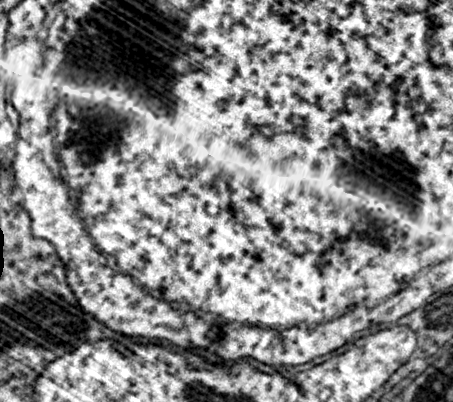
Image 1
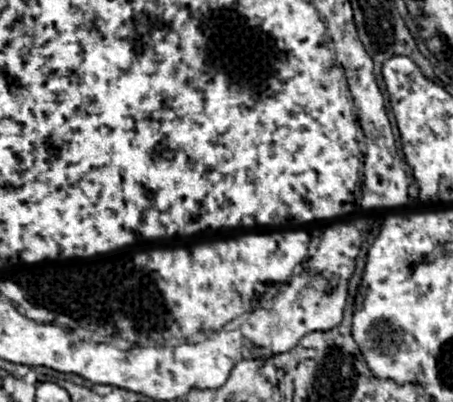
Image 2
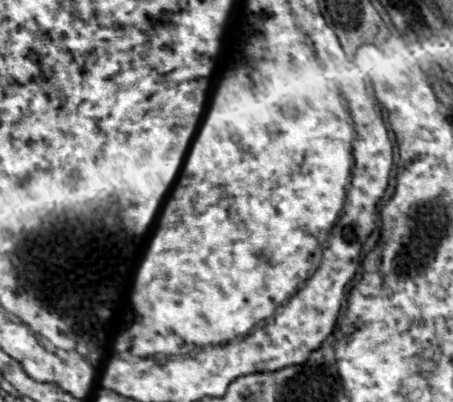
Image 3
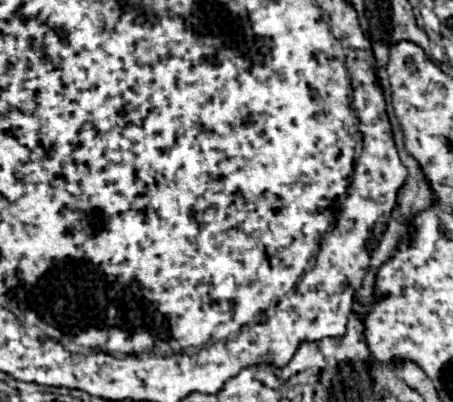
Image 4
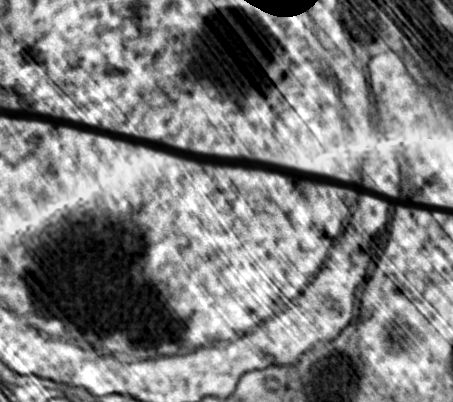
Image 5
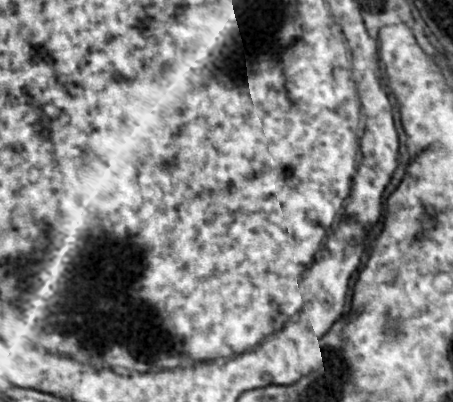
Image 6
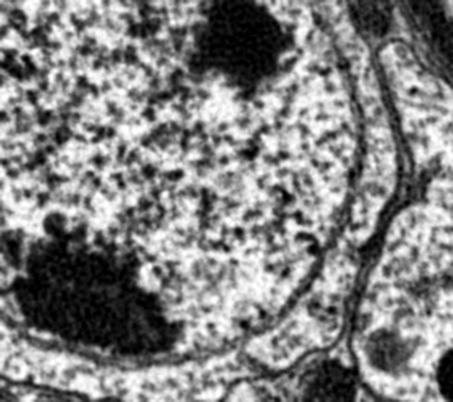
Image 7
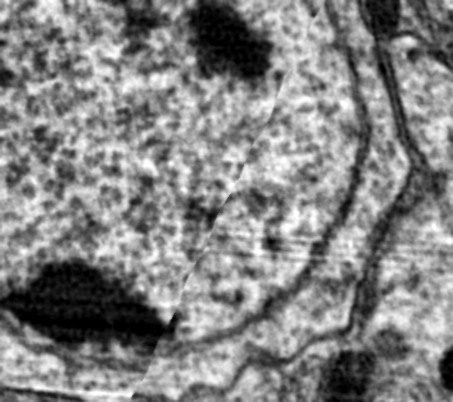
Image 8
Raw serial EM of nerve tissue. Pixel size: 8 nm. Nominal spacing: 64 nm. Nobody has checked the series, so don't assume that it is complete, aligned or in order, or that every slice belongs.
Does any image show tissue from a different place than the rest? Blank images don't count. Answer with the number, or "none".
none

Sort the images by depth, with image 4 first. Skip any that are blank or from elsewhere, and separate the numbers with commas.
4, 8, 2, 7, 5, 6, 1, 3

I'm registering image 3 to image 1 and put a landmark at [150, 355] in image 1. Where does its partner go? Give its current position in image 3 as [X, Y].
[360, 301]

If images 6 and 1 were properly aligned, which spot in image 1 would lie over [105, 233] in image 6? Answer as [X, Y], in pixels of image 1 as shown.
[172, 76]

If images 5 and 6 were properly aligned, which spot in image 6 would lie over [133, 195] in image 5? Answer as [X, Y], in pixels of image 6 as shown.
[130, 219]

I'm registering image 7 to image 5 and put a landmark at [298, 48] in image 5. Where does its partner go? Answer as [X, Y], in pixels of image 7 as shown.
[307, 34]

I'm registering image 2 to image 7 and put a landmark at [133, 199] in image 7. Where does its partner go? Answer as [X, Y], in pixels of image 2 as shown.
[136, 221]

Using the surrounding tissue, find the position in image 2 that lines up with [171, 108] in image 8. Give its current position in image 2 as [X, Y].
[177, 113]

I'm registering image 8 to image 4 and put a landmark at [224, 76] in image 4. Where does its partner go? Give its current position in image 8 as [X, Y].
[220, 84]

